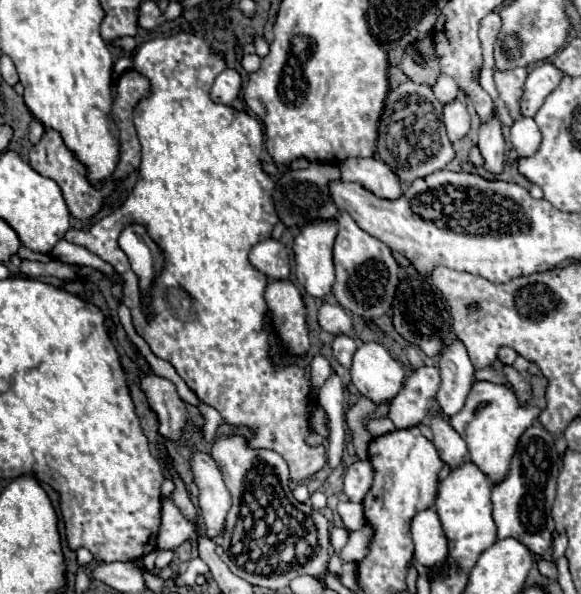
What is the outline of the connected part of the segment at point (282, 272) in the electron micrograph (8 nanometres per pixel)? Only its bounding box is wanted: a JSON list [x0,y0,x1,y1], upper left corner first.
[250,239,290,281]

